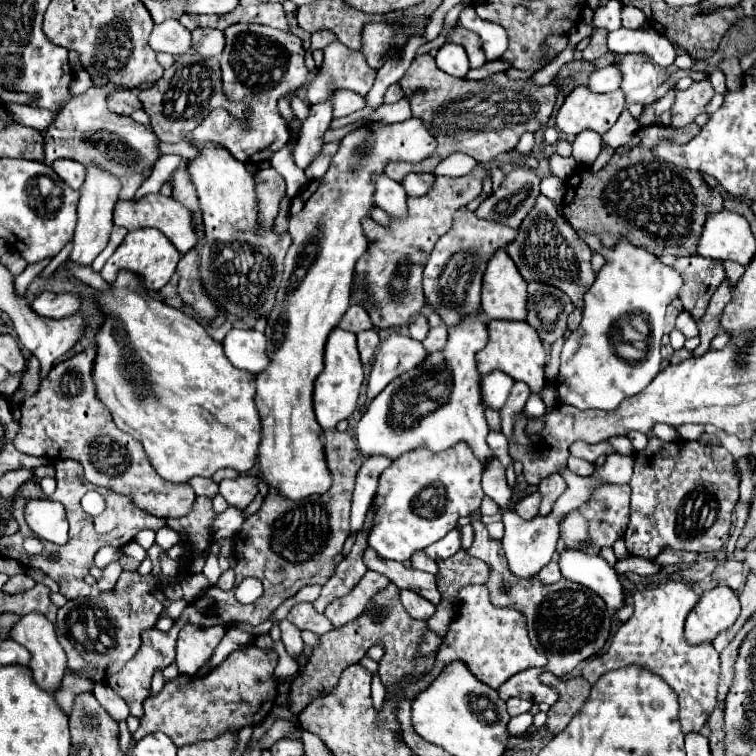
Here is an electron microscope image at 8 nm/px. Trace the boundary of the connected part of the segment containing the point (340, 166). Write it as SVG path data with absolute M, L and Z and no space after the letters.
M407 119L403 123L379 125L371 123L359 127L343 137L337 155L333 155L327 173L313 185L315 189L305 189L293 199L289 213L289 233L293 245L285 257L285 271L281 287L277 293L277 305L269 315L267 323L267 347L269 347L269 367L257 375L257 411L263 425L263 439L259 445L259 479L269 487L277 489L285 499L299 501L311 495L323 495L331 487L329 467L325 463L325 437L323 429L313 413L313 385L323 371L323 349L329 333L337 327L339 319L351 305L351 285L357 259L367 251L367 237L361 229L361 219L369 217L373 207L373 183L369 177L373 173L383 173L389 161L409 161L417 163L435 151L437 141L423 127L419 119Z

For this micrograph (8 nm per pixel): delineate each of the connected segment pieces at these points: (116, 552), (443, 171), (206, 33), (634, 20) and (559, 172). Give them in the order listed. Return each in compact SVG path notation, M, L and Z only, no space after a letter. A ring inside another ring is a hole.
M107 545L107 547L101 547L101 549L97 551L97 555L95 555L95 567L103 569L103 567L107 567L109 563L119 561L121 555L123 555L121 549L113 549L113 547L109 547L109 545Z
M451 153L445 159L439 161L439 165L433 169L433 175L441 177L461 177L465 173L469 173L473 167L477 165L477 161L465 153Z
M195 29L193 31L193 49L203 57L221 55L225 47L225 35L219 29Z
M633 5L623 7L621 19L623 19L623 27L627 27L627 29L637 29L637 27L641 27L645 23L645 15Z
M554 153L549 158L549 166L553 175L561 179L567 179L569 175L573 175L573 171L577 171L577 162L572 156L565 158Z

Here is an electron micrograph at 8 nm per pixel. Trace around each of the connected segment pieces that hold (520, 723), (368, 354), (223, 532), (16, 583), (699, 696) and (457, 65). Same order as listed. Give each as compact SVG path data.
M523 713L523 715L511 717L507 729L509 729L511 735L521 735L521 733L525 733L531 725L533 725L533 715L531 715L531 713Z
M367 329L367 331L361 331L357 333L357 341L359 341L359 353L361 353L361 361L363 365L367 365L373 357L373 353L377 351L377 345L379 345L379 335L375 329Z
M229 507L227 511L219 513L217 519L213 519L213 537L221 539L221 537L231 537L237 535L237 531L243 525L243 511L241 509L233 509Z
M15 575L11 577L5 585L3 585L3 591L13 595L13 593L21 593L21 591L27 591L35 585L35 581L29 577L29 575Z
M669 581L665 585L643 589L633 593L633 615L629 621L625 621L619 631L615 633L611 647L607 653L597 655L589 659L583 667L583 677L589 681L589 685L595 685L601 675L613 669L621 669L627 665L639 665L647 671L653 671L661 679L673 687L679 699L679 719L681 719L681 731L697 733L705 727L709 715L715 709L715 697L717 697L717 679L719 679L719 653L713 649L713 645L703 647L691 647L685 643L683 625L689 611L699 603L701 595L681 583L681 581Z
M447 43L445 47L439 49L437 53L437 67L453 77L459 77L463 79L469 71L469 61L467 61L467 55L465 55L465 49L459 47L459 45L453 45L453 43Z

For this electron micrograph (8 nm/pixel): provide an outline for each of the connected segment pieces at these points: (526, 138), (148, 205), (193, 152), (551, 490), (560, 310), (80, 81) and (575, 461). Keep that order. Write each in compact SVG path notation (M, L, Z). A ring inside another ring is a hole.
M525 133L522 135L517 147L514 149L515 153L520 156L529 155L535 143L535 136L532 133Z
M161 193L147 195L141 201L119 201L115 205L113 221L115 221L117 227L125 227L129 231L143 229L143 227L155 227L177 247L177 251L181 255L191 251L195 247L195 243L199 241L199 235L197 235L197 229L195 229L195 223L193 223L193 213L185 205L175 201L173 197L165 197Z
M181 141L181 143L175 143L175 145L167 145L167 143L161 143L161 153L179 153L183 159L195 159L199 157L199 149L197 147L191 147L189 141Z
M551 475L549 479L543 479L539 483L539 493L541 493L541 507L539 507L539 513L541 515L549 515L549 511L553 509L553 503L557 501L557 497L565 491L567 483L563 481L561 475Z
M531 281L527 323L547 343L555 343L567 329L567 315L573 311L571 299L557 287Z
M77 71L75 75L73 75L73 83L71 83L71 91L73 91L73 95L79 95L79 93L83 93L85 89L89 89L91 87L91 79L89 79L89 75L85 73L85 71Z
M569 457L567 467L569 467L569 471L573 471L573 473L577 473L577 475L585 475L585 477L593 475L593 471L595 471L595 465L591 465L589 461L579 459L579 457Z

